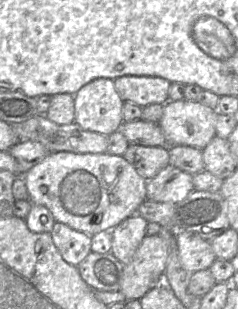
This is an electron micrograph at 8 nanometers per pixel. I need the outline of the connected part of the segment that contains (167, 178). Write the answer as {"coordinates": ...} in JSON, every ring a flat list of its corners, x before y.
{"coordinates":[[168,165,146,183,146,199,177,204,194,190,192,175]]}

